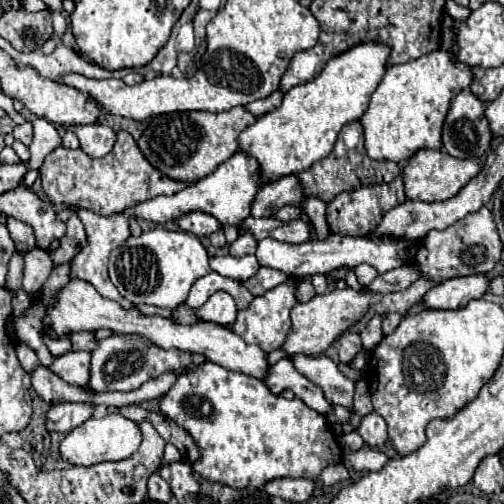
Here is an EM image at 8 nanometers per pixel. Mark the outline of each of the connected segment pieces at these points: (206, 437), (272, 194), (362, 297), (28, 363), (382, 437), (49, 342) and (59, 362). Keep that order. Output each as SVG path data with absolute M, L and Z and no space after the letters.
M206 360L189 374L177 378L173 388L161 400L161 412L175 420L199 448L199 458L191 462L191 468L201 474L201 478L219 482L233 488L263 488L265 482L277 478L309 478L317 480L321 470L329 464L341 462L339 444L327 424L327 418L317 410L305 406L301 398L285 400L273 394L265 382L249 378L245 374L229 371L215 362Z
M283 176L279 180L267 182L257 190L257 198L251 204L251 214L259 216L273 216L285 204L301 204L305 200L301 184L297 176Z
M347 286L343 290L335 288L327 294L317 294L309 302L297 302L291 308L293 326L291 326L291 332L289 332L289 338L283 346L283 350L289 356L293 356L293 354L315 356L315 354L325 352L335 342L335 338L339 338L347 328L355 326L361 320L361 316L367 314L367 310L371 306L371 296L373 296L373 292L369 288L353 290L351 286Z
M17 344L17 346L15 346L15 354L17 354L21 366L23 366L27 372L31 372L35 366L39 366L39 360L37 360L35 352L29 350L29 346L25 346L25 344Z
M371 412L367 414L363 420L361 420L361 426L357 428L357 432L361 434L361 438L365 440L365 444L369 446L377 446L381 448L385 442L387 442L387 424L385 420L377 414L377 412Z
M47 332L43 334L43 342L45 346L49 348L51 354L61 354L61 352L67 352L71 348L71 342L69 340L63 340L63 338L51 338Z
M67 352L53 360L51 370L67 384L85 386L89 382L89 352Z

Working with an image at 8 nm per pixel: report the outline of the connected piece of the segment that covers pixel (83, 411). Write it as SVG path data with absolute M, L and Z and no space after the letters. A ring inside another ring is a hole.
M63 402L53 404L47 414L47 428L51 432L63 432L69 434L73 428L83 424L93 416L95 406L89 406L89 402Z

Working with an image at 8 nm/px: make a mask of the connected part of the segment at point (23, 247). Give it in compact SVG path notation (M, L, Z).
M7 218L7 230L15 242L15 248L19 252L29 252L35 248L35 234L33 234L33 228L27 226L25 222L21 220L15 220L15 218Z

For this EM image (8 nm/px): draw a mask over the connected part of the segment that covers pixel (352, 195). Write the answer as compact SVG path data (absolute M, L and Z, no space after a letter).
M397 176L391 184L377 184L377 186L363 186L353 192L339 194L333 202L327 204L327 224L333 234L341 236L367 236L375 230L375 226L381 222L385 212L395 208L397 204L403 204L407 198L403 194L403 180Z

